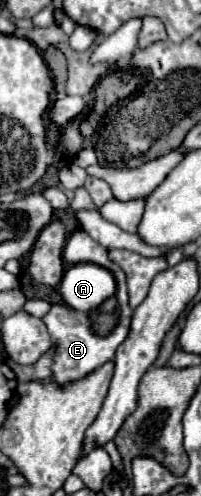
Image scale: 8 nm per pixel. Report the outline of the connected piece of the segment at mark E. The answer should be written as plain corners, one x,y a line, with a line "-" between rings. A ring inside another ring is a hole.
121,282
121,288
117,288
115,292
115,298
117,298
117,304
119,304
119,326
115,328
115,332
111,336
97,336
89,330
89,324
79,320
79,316
45,316
43,322
51,334
51,344
55,346
55,352
51,356
51,364
49,364
49,370
51,370
51,376
47,380
37,380
39,384
45,384
45,382
53,382
61,388
65,388
67,384
73,384
81,378
85,378
87,374
91,374
93,370
97,370
99,366
103,366
105,362
113,360
115,356
115,350
119,348
119,344
127,338
127,332
129,332
129,322
131,322
131,316
133,316
133,310
129,308
129,302
127,302
127,292
125,292
125,286

